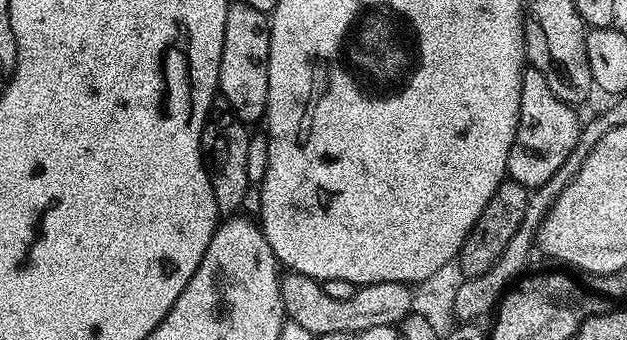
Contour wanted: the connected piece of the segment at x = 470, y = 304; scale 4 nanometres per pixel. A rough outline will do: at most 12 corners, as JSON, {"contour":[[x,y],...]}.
{"contour":[[590,153],[569,159],[528,192],[525,219],[501,259],[468,277],[452,307],[456,322],[478,322],[523,273],[540,221]]}

